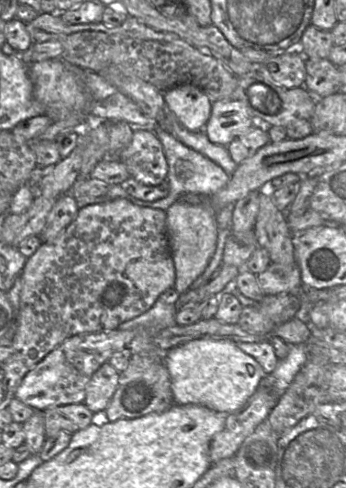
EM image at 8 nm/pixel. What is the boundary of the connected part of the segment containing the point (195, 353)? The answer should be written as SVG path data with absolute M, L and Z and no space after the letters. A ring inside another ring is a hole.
M195 339L171 348L164 364L169 371L174 404L200 405L230 414L256 392L267 375L262 366L228 339Z

